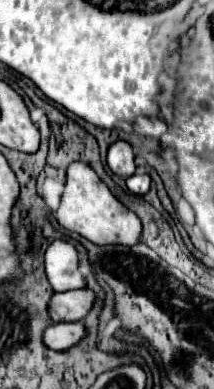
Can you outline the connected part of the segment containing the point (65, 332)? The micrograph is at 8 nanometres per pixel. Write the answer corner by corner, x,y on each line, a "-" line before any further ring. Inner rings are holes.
60,322
60,324
50,324
44,334
42,340
50,350
66,350
70,346
74,346
82,336
84,336
84,326
80,322

